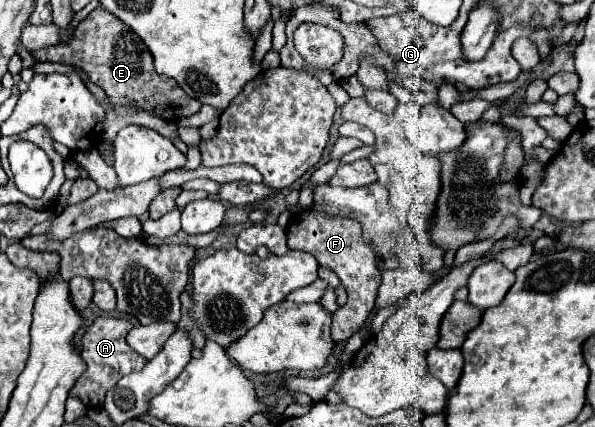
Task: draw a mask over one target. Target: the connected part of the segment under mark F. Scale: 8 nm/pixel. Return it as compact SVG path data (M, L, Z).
M308 208L302 214L292 216L286 228L286 236L288 236L288 246L292 250L304 250L312 254L320 266L332 268L338 274L342 286L346 288L348 302L344 308L338 308L336 314L332 316L332 340L346 342L346 338L350 338L366 322L368 314L374 308L376 292L382 282L380 270L376 266L378 256L370 246L366 246L360 240L362 238L360 224L350 218L326 218L322 214L316 214L312 208Z

